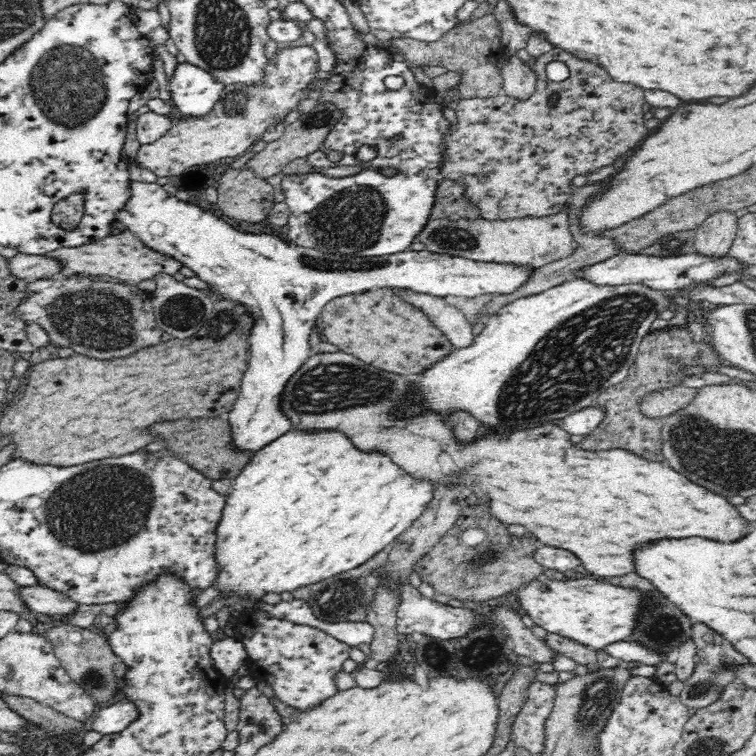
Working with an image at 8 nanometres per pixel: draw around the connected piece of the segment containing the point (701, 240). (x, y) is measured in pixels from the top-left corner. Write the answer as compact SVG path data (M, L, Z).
M720 211L705 218L695 230L695 252L706 256L726 256L738 232L734 212Z

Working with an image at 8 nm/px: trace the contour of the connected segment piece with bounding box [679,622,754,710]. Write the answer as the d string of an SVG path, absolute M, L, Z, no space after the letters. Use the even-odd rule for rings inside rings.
M694 622L692 625L692 642L697 649L697 662L694 672L684 681L683 691L679 699L688 709L700 710L700 708L707 708L716 702L726 686L738 680L737 674L735 674L736 667L754 664L751 664L751 660L747 656L736 651L734 646L728 643L728 640L725 640L708 625Z

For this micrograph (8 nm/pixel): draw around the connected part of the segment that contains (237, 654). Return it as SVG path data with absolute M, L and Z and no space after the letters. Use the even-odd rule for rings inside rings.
M237 637L213 642L209 655L213 666L224 678L232 677L242 665L248 663L244 644Z

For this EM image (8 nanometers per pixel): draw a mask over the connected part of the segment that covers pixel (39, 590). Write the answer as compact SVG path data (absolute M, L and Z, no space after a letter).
M26 586L23 588L24 601L28 609L35 613L48 616L68 617L77 612L80 603L72 600L70 596L56 590L38 586Z

